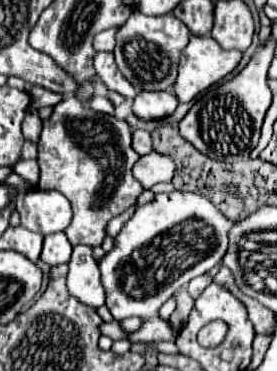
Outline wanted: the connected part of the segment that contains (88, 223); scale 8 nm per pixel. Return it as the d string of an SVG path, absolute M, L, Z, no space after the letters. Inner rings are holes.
M74 96L54 106L38 142L38 188L58 190L70 200L74 218L66 228L66 236L72 246L102 246L108 222L136 204L144 190L132 176L132 166L138 158L130 146L130 126L126 122L94 112ZM102 186L104 192L100 192Z

